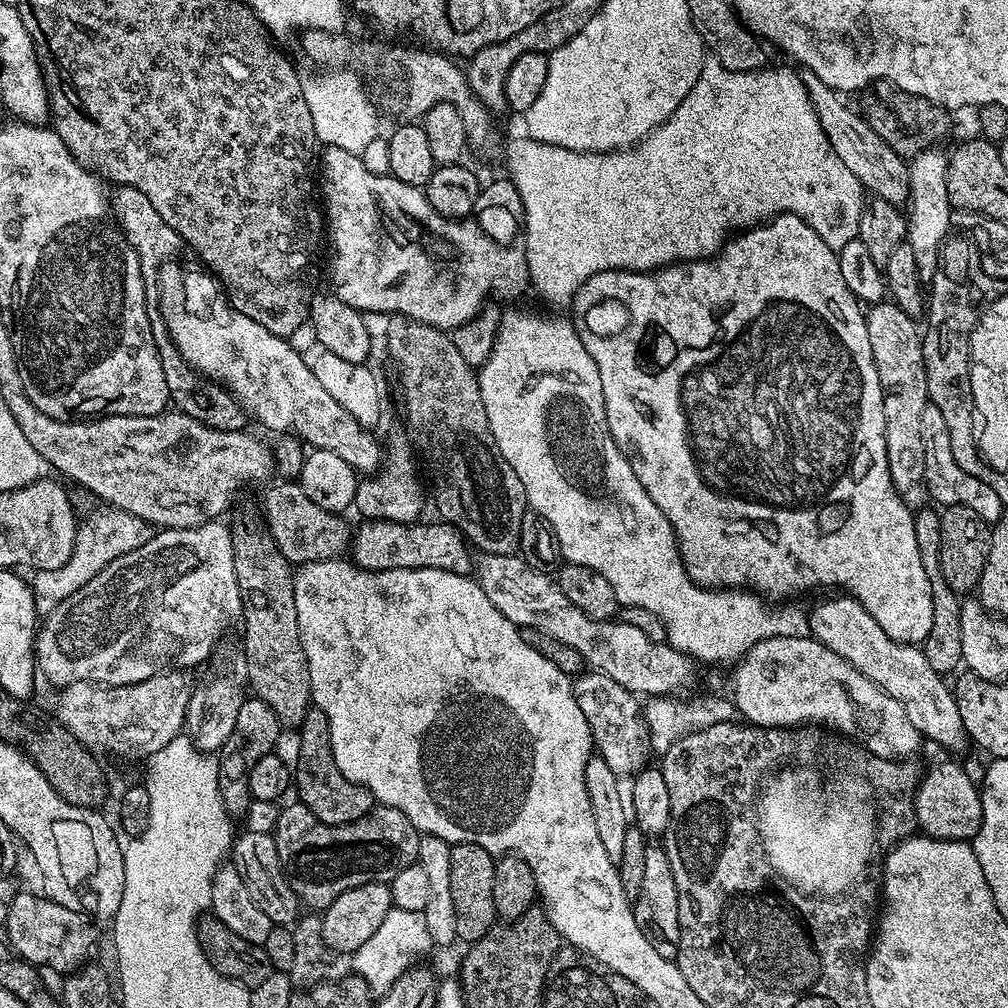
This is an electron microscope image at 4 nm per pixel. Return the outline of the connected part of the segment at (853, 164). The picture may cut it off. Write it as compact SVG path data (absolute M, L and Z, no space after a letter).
M803 69L801 80L807 88L815 114L819 118L819 124L842 164L858 178L867 193L877 199L884 199L896 207L903 207L909 196L907 161L873 130L861 113L856 114L840 102L836 90L826 86L816 74Z

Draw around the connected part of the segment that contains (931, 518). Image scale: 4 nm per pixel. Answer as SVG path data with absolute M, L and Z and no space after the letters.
M935 507L924 508L913 515L914 538L918 538L918 550L922 554L922 567L926 570L926 578L930 582L930 602L934 606L934 622L930 622L930 634L924 639L922 651L926 662L934 666L941 674L955 673L962 664L962 600L950 586L946 586L946 578L942 578L942 562L940 561L940 539L942 538L942 522L940 512Z

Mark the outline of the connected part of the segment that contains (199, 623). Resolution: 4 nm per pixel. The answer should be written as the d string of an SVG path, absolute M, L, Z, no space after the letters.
M211 522L199 525L197 528L164 528L156 532L157 536L156 533L149 535L147 542L138 546L138 550L134 550L130 554L122 554L122 558L114 558L114 562L110 562L99 574L90 578L90 582L86 582L86 586L82 586L82 590L70 594L70 598L66 598L66 602L62 602L52 613L43 617L36 634L36 662L43 679L45 676L50 683L57 684L57 686L83 680L89 680L91 684L122 686L123 684L142 682L146 678L158 675L159 672L165 671L171 665L168 663L175 656L184 655L184 660L188 664L202 663L215 650L216 639L231 626L232 620L239 621L244 611L244 603L240 597L238 582L234 574L232 530L227 523L222 523Z

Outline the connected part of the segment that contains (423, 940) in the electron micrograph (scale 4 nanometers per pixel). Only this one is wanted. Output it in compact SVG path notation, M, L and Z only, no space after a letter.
M392 907L390 914L378 926L374 933L352 957L352 966L355 975L360 976L368 983L373 993L383 994L388 991L390 985L398 982L402 974L417 963L416 960L427 948L433 947L430 934L426 930L426 918L423 912L414 910L402 910Z

